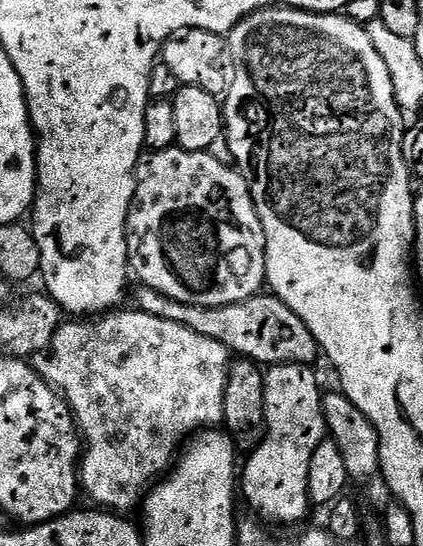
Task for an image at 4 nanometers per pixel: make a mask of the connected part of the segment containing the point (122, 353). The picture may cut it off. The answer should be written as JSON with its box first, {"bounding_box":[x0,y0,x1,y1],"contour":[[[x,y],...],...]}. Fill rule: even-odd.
{"bounding_box":[34,310,230,514],"contour":[[[113,310],[99,318],[80,318],[76,324],[61,323],[60,329],[54,334],[47,352],[39,352],[34,358],[36,373],[47,383],[51,384],[64,400],[72,407],[72,415],[76,418],[76,426],[83,440],[82,459],[78,464],[78,475],[83,495],[93,500],[93,505],[116,514],[128,514],[131,508],[139,509],[146,493],[171,469],[182,445],[193,434],[201,430],[212,430],[224,422],[224,399],[226,398],[226,378],[230,353],[222,342],[214,342],[214,338],[202,338],[202,334],[194,334],[186,326],[178,322],[170,322],[166,318],[151,316],[139,310],[124,312]]]}

